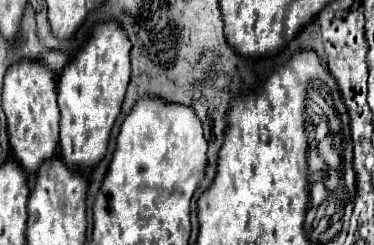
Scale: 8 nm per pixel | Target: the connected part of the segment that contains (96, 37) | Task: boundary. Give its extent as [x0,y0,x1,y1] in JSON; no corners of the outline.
[58,22,130,172]

